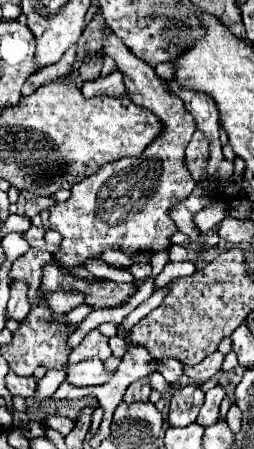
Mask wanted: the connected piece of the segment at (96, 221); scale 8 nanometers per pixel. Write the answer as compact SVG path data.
M108 26L104 30L104 52L114 58L118 72L124 74L128 96L138 106L156 114L164 124L164 132L140 158L120 158L102 166L92 178L74 184L72 196L66 202L54 202L50 206L50 228L62 234L62 244L60 250L54 252L54 262L60 262L64 270L84 268L86 260L102 260L104 250L112 246L120 246L130 258L140 252L168 250L172 246L172 234L178 232L170 218L172 206L188 198L196 186L184 162L184 150L196 130L196 122L192 114L184 110L184 102L180 102L180 98L168 90L168 82L158 78L152 66L136 58Z

